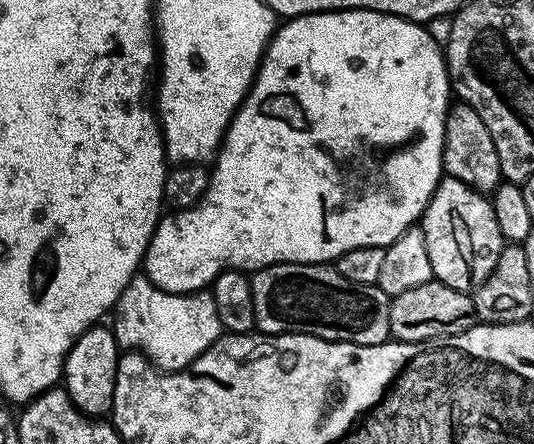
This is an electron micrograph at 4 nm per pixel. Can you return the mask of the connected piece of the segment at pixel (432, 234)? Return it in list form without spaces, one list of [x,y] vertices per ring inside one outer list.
[[[441,178],[418,225],[426,237],[426,253],[430,253],[433,276],[450,285],[450,289],[475,292],[486,277],[490,277],[506,246],[494,217],[491,198],[457,179]]]

